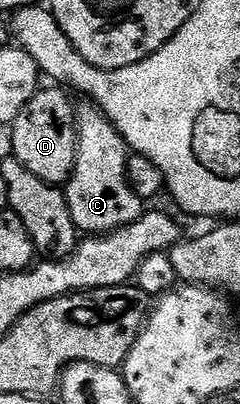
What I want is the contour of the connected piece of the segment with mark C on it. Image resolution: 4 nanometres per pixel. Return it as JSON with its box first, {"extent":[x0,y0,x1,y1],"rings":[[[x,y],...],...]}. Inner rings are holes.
{"extent":[66,103,146,235],"rings":[[[91,103],[83,104],[77,104],[74,109],[76,114],[76,162],[72,168],[72,176],[66,182],[66,196],[70,215],[74,219],[77,230],[84,235],[103,235],[134,223],[146,212],[146,201],[132,190],[129,177],[130,150],[122,139],[122,135],[109,123],[103,111]]]}

